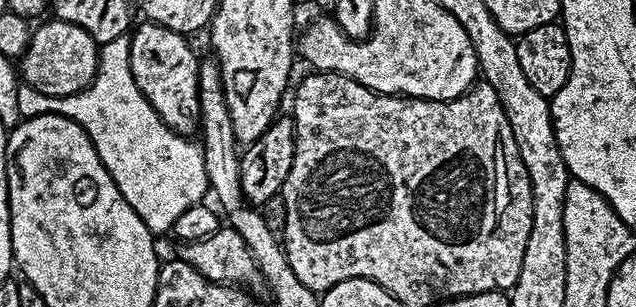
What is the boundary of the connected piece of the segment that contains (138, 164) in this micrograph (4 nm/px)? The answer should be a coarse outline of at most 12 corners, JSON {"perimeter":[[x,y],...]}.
{"perimeter":[[130,34],[75,95],[21,85],[23,119],[73,119],[152,233],[204,202],[203,147],[133,81]]}

